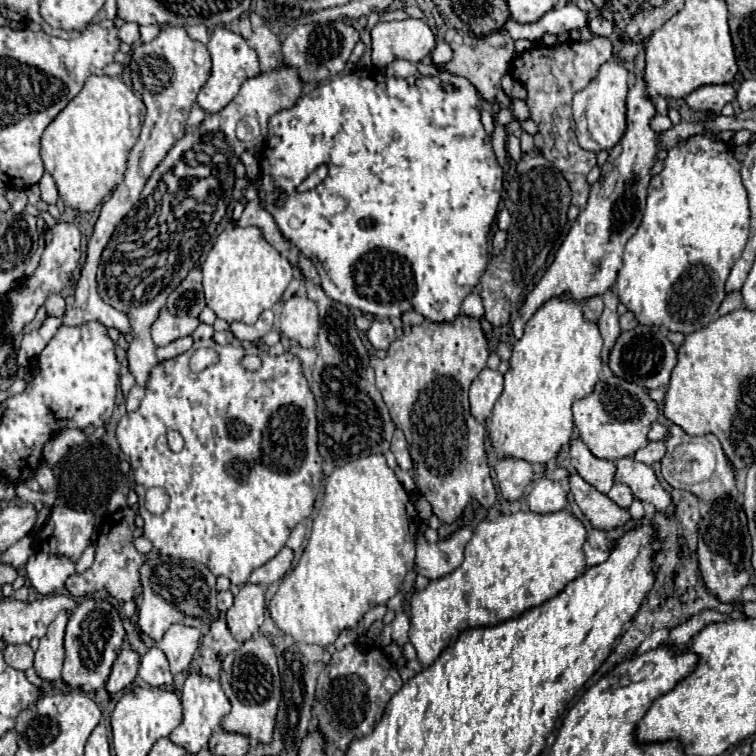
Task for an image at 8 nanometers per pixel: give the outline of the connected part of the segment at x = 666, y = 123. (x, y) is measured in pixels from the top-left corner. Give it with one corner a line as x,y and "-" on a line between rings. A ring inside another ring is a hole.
656,114
656,116
650,120
650,128
652,128
654,132
664,132
664,130
672,128
672,122
670,122
670,118
668,118
668,116

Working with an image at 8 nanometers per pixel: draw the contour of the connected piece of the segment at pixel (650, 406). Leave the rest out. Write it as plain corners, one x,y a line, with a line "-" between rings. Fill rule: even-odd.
612,374
604,376
596,386
594,392
576,400
574,406
574,424
590,448
594,456
604,460
620,460
632,456
636,450
648,444
648,430
650,424
658,418
658,406
650,400
650,396
636,384
620,380

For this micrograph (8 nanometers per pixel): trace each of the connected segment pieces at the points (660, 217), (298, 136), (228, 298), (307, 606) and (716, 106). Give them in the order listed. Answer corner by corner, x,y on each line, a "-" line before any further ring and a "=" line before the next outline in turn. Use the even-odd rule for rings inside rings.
694,134
678,142
668,150
664,170
650,180
644,218
624,248
624,264
616,280
620,302
636,314
640,324
664,326
682,334
704,328
716,316
726,296
726,278
746,246
748,228
748,196
740,178
740,162
732,150
714,134
=
360,68
360,70
354,70
352,74
332,76
324,82
316,84
310,92
306,92
294,108
278,112
270,118
268,140
266,140
262,160
260,160
260,180
262,180
264,192
266,192
266,210
272,214
282,236
314,262
325,294
335,302
346,304
350,308
358,308
358,310
368,312
378,318
394,318
394,316
402,316
402,312
406,312
406,310
416,310
430,322
450,322
460,314
462,300
478,284
478,280
484,274
484,268
488,264
486,238
488,238
490,224
494,222
498,202
500,202
502,168
498,166
496,156
492,152
490,136
484,132
482,122
480,122
480,96
478,96
476,88
466,78
460,78
460,76
454,76
448,72
440,72
438,76
428,76
428,78
422,76
416,80
414,86
410,86
406,80
388,78
384,72
380,72
376,68
-
442,82
448,82
454,90
444,90
-
320,164
328,166
326,180
318,188
298,194
296,186
308,174
312,174
-
276,188
282,188
288,194
286,204
280,208
274,206
274,200
276,200
274,190
=
228,222
220,232
202,264
202,272
208,308
226,322
238,320
244,324
254,324
260,312
272,308
294,276
290,262
260,236
258,228
236,228
234,222
=
370,454
334,468
326,480
322,510
314,518
312,534
304,554
298,560
298,566
282,578
276,594
268,604
268,612
276,626
300,644
318,644
322,648
334,644
342,630
356,628
358,620
370,608
386,604
398,592
408,568
414,564
414,542
418,526
420,520
410,502
410,496
382,454
=
706,84
686,96
686,102
692,110
700,112
720,112
724,104
736,98
734,84

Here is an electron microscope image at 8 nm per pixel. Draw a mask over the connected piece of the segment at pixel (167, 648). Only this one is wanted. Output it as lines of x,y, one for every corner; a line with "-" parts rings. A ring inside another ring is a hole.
172,624
172,628
168,628
164,638
158,642
158,648
166,654
172,674
178,674
188,668
198,648
198,640
200,640
198,628
190,628
184,624

